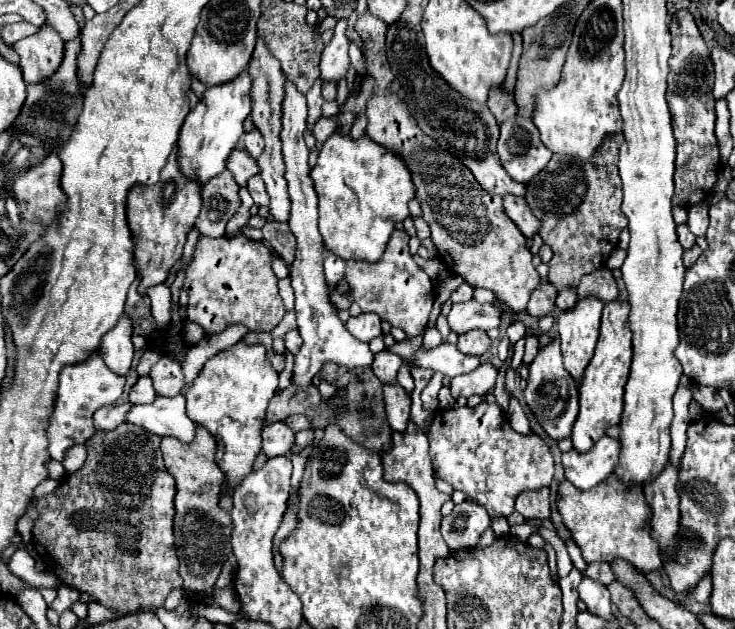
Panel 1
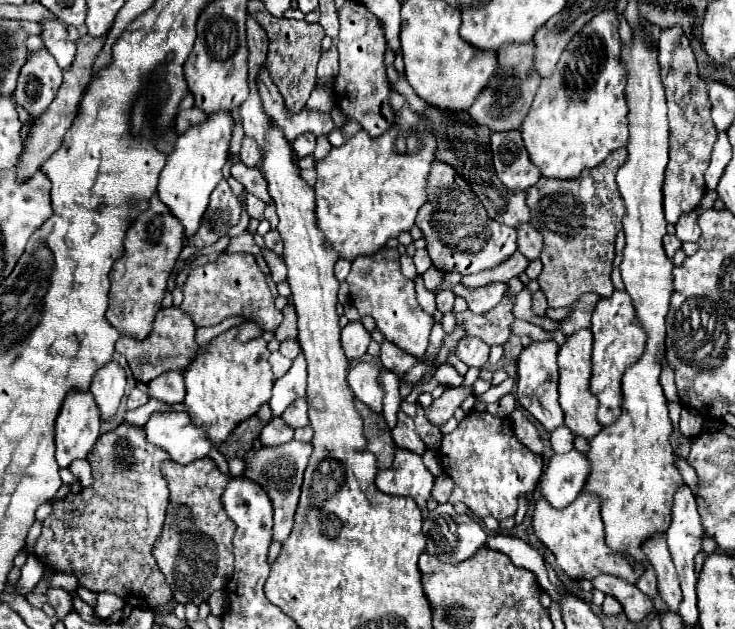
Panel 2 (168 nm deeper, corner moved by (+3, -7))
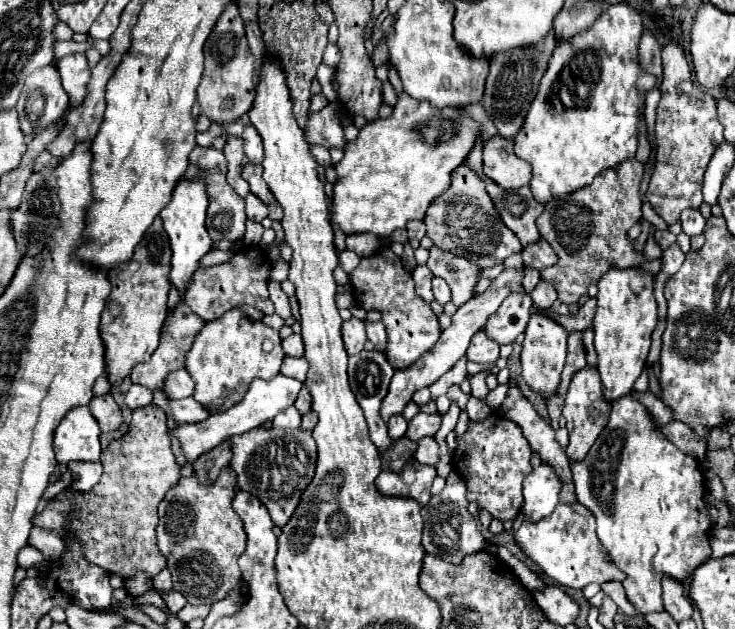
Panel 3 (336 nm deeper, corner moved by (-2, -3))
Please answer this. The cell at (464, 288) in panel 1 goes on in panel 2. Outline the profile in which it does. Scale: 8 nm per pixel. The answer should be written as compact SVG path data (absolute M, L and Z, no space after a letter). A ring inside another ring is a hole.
M439 290L435 296L437 296L437 310L441 310L441 312L451 312L453 302L455 302L453 292L451 292L451 290Z

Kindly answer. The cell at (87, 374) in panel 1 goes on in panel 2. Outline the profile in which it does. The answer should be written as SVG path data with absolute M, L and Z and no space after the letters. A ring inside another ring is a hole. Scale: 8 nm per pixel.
M69 392L55 424L55 460L67 468L73 460L87 458L99 438L99 410L91 392Z

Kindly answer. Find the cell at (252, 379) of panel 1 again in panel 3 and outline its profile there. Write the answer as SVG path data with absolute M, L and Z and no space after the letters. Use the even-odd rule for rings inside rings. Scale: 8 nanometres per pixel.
M232 308L222 318L206 322L194 340L192 350L186 354L186 370L194 380L194 400L214 412L216 406L224 404L218 398L244 398L248 386L256 378L270 380L280 372L284 350L276 330L264 322L250 320L242 310Z

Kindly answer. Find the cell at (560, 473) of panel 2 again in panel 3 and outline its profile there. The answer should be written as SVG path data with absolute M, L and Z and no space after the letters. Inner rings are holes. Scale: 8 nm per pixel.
M542 462L526 476L522 512L534 520L550 516L558 504L562 486L564 482L556 474L556 468L548 462Z

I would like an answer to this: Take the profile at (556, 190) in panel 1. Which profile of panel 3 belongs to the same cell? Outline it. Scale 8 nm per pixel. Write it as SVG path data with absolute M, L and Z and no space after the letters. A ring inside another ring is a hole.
M630 158L620 162L616 168L598 174L592 184L546 202L536 224L540 236L554 248L558 262L542 270L542 280L556 288L558 298L564 304L578 302L578 298L588 292L588 286L598 284L610 268L636 268L642 264L642 254L634 252L632 242L626 236L626 230L642 218L642 170L644 164Z

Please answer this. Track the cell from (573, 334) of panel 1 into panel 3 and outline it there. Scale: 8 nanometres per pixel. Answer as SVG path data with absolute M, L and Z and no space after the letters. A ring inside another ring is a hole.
M586 364L572 376L570 388L564 398L562 416L566 418L566 428L570 434L570 446L566 448L566 456L570 460L582 460L586 452L590 450L590 446L594 444L594 440L598 438L598 434L602 432L602 428L606 426L608 416L610 416L610 402L602 394L602 382L600 382L600 374L596 366Z

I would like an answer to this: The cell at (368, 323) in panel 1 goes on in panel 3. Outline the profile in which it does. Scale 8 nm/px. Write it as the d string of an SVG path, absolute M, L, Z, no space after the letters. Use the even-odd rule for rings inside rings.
M350 318L342 324L342 338L344 338L344 346L346 346L346 352L350 356L358 354L364 350L364 342L368 340L366 338L366 324L358 318Z

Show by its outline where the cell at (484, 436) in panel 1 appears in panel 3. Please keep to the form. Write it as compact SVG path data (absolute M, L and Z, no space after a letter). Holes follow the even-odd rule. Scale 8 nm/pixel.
M490 414L486 420L468 422L468 430L456 438L456 450L452 452L454 470L466 482L468 502L476 502L478 508L486 508L494 518L498 518L502 522L514 520L518 516L518 510L522 508L522 482L532 470L530 454L532 454L530 444L526 442L520 426L510 422L508 418L504 418L500 414Z

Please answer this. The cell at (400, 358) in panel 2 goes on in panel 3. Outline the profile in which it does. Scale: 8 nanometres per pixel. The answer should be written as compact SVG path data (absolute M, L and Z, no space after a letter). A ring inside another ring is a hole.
M368 322L366 332L368 332L368 340L376 346L376 350L384 352L386 344L388 344L388 336L386 336L386 330L384 330L382 322Z

